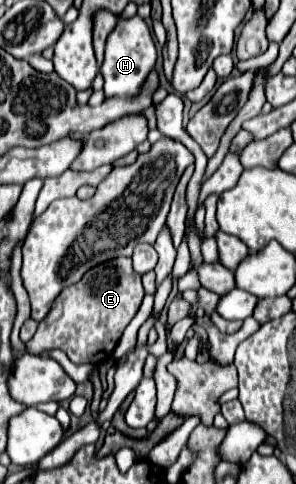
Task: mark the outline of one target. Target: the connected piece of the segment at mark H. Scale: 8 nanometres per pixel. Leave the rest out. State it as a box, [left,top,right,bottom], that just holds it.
[101,16,157,98]

